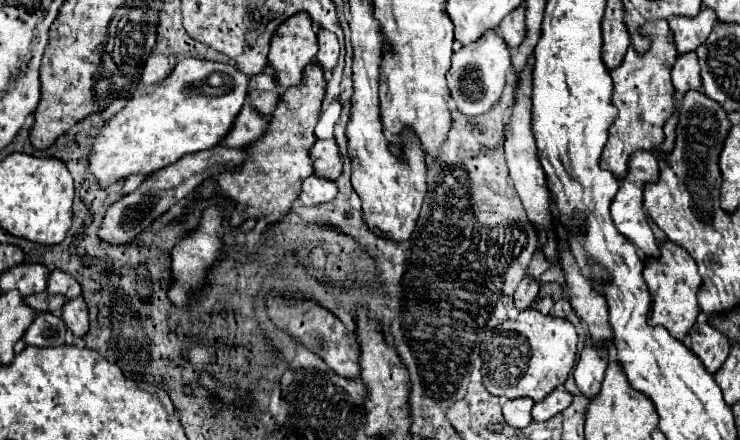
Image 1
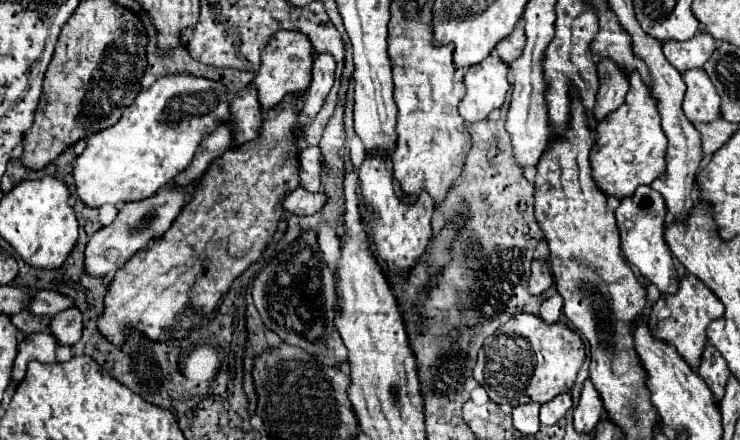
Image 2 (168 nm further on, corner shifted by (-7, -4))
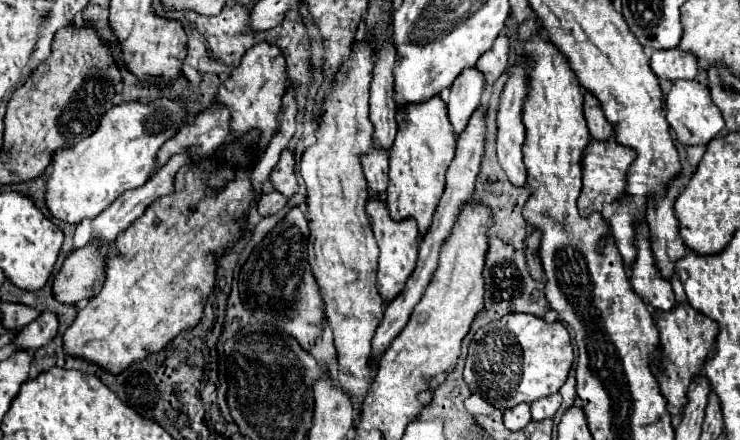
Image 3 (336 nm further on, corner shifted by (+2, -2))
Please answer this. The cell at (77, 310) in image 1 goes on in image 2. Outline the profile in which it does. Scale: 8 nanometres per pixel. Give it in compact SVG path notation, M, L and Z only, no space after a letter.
M73 306L65 312L59 312L51 318L51 324L49 324L49 332L53 334L53 338L59 342L59 344L75 344L79 338L81 338L81 330L83 330L83 316L81 312Z

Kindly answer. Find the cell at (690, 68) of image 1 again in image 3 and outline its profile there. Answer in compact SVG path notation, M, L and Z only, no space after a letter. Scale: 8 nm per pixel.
M676 80L672 84L670 92L666 94L666 120L674 130L676 140L680 140L684 146L692 146L700 142L706 144L724 130L722 112L714 104L708 86L698 80Z

